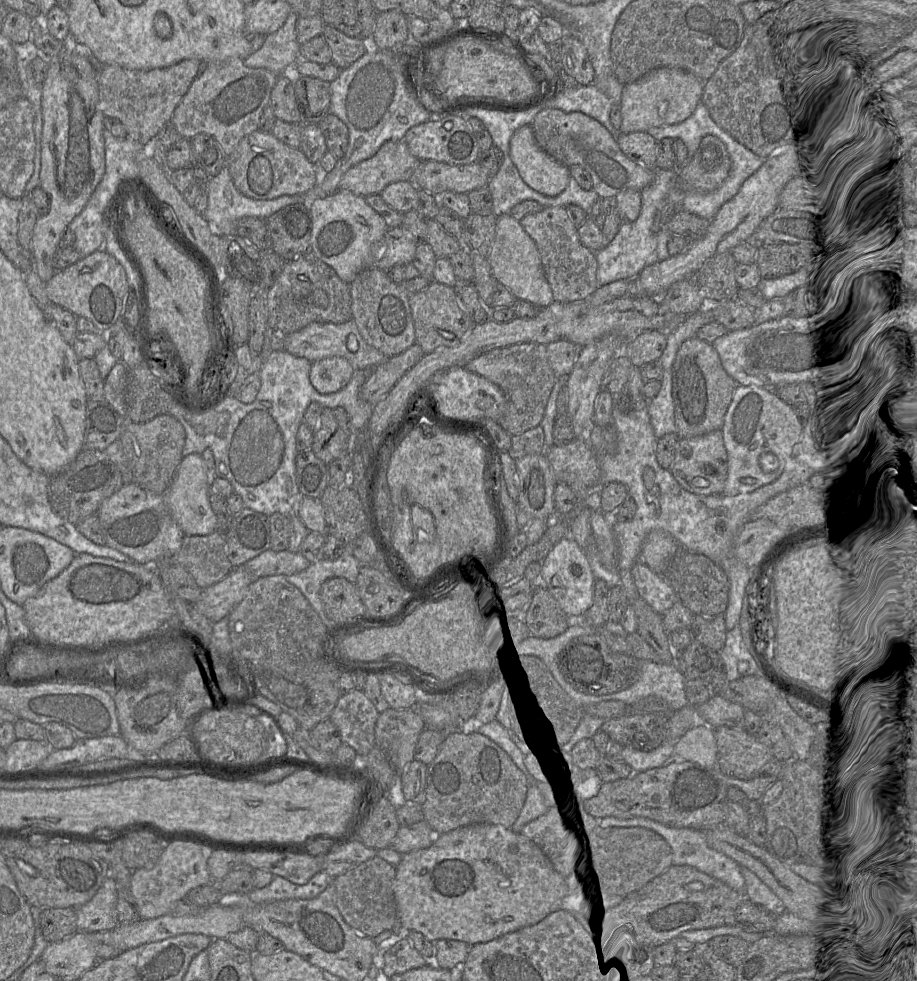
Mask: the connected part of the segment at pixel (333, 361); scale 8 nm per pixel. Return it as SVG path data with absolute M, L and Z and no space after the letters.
M329 357L312 362L309 379L321 394L335 393L351 380L355 370L343 357Z

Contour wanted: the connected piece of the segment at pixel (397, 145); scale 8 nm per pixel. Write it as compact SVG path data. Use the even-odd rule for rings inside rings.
M403 139L388 141L374 156L350 168L341 178L338 190L364 197L380 194L391 183L410 181L420 163Z

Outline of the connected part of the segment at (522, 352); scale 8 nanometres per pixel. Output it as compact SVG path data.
M521 343L493 349L471 360L465 368L488 379L503 390L506 397L505 411L497 423L511 436L540 426L556 381L548 362L545 345Z

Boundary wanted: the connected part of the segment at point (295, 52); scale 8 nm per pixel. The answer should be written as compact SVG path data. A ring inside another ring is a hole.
M291 12L277 31L266 36L263 45L245 58L244 64L251 68L266 68L275 74L294 72L294 65L300 57L300 46L296 34L299 16Z

